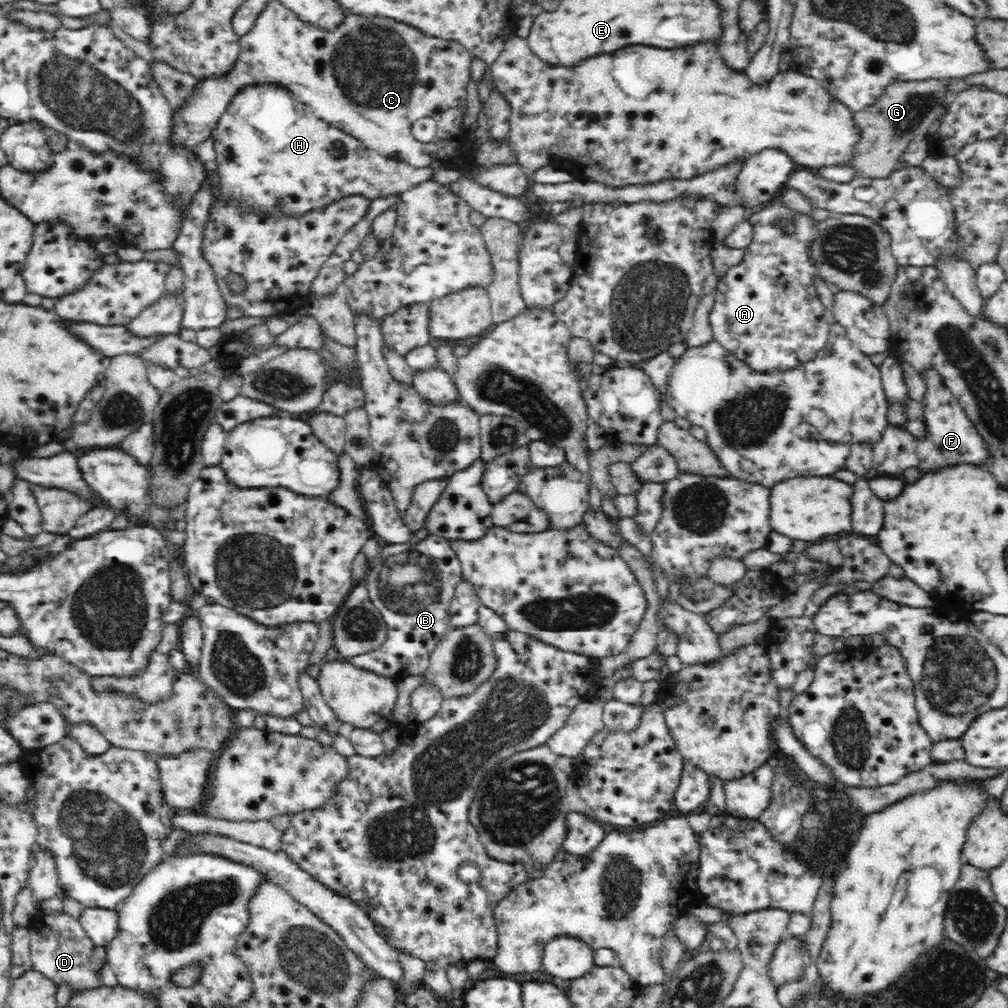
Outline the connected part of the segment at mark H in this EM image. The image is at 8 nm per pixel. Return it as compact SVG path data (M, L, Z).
M250 84L240 88L238 93L231 96L212 134L222 195L226 201L234 199L246 209L256 207L260 211L284 211L289 215L323 207L330 201L353 194L367 199L398 195L415 184L430 180L434 172L430 167L416 168L399 158L382 156L365 146L358 137L316 116L310 105L300 104L294 93L278 84Z

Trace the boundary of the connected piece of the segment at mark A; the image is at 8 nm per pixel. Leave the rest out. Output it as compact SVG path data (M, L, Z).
M781 190L764 204L764 208L748 216L753 228L750 244L745 246L743 259L726 269L714 288L715 304L709 314L712 338L745 362L751 370L767 372L790 370L812 360L826 344L831 324L826 320L825 306L821 303L814 280L819 278L816 259L810 255L810 246L820 234L818 221L809 214L792 210L782 199Z

